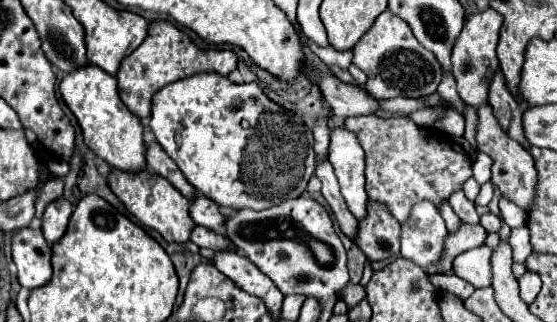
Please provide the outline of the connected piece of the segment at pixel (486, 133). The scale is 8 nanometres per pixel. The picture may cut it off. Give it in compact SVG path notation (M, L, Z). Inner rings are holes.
M482 104L480 108L476 108L478 114L478 124L476 124L476 148L484 154L488 154L492 158L492 182L500 188L502 196L510 198L512 202L516 202L522 210L530 210L532 208L532 200L536 194L536 168L532 162L530 152L516 140L512 140L498 124L498 120L492 114L492 108L488 104Z

